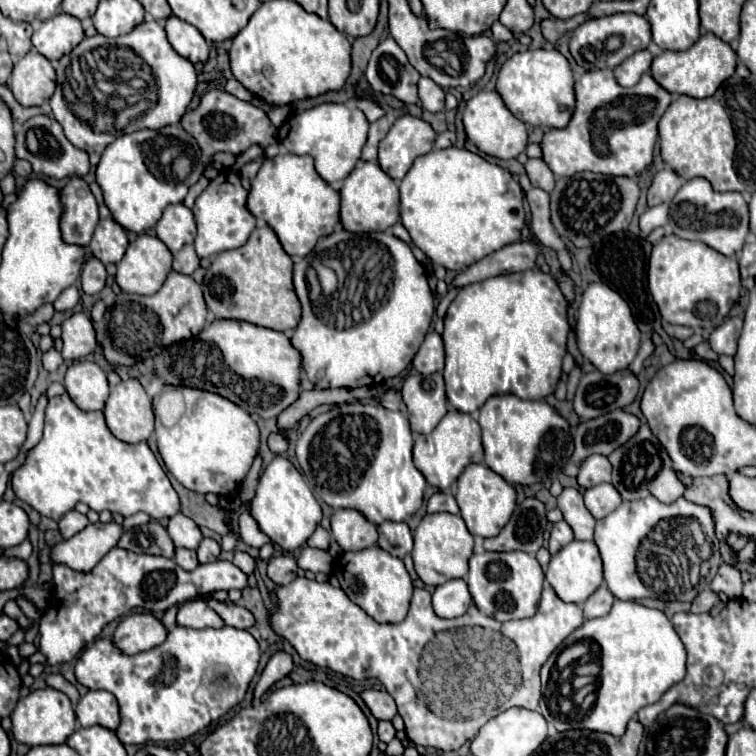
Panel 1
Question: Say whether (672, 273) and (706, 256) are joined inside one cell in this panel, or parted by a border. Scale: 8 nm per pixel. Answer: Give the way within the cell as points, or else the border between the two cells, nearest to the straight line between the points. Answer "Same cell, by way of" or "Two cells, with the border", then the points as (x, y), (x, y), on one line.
Same cell, by way of (675, 277), (700, 269)

